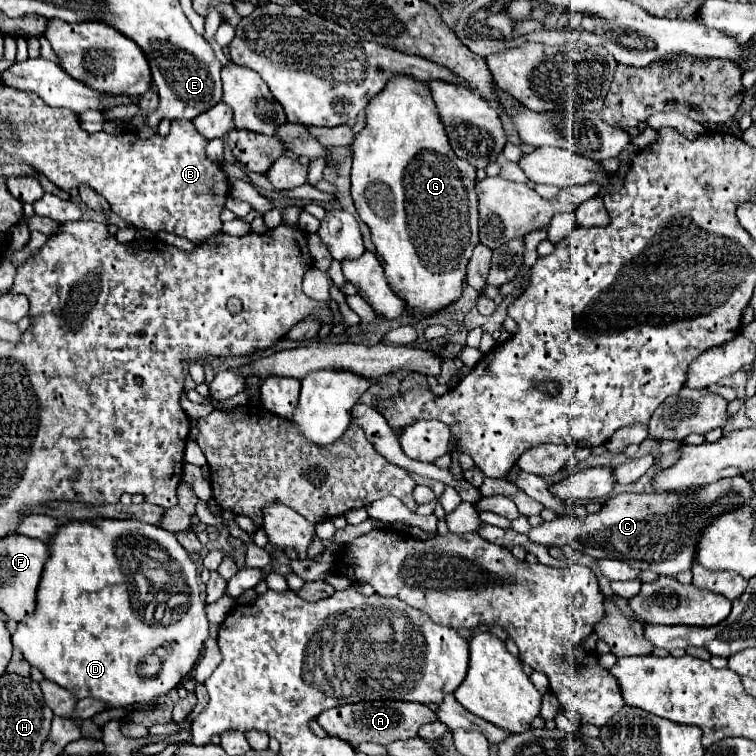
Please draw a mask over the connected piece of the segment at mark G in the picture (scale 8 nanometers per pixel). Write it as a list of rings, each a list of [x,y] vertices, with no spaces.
[[[396,75],[394,79],[390,79],[388,87],[376,95],[376,99],[372,99],[372,103],[368,103],[366,107],[366,127],[356,135],[354,143],[352,143],[352,151],[354,151],[354,161],[352,161],[352,199],[354,205],[358,209],[360,219],[370,227],[372,233],[372,243],[376,247],[376,255],[384,267],[384,277],[388,281],[388,285],[392,287],[392,291],[396,291],[396,295],[400,299],[404,299],[406,307],[410,307],[414,311],[416,317],[430,317],[438,311],[442,311],[444,307],[452,305],[454,301],[460,299],[464,283],[466,283],[466,265],[472,257],[472,249],[478,245],[478,199],[474,193],[474,185],[476,185],[476,169],[468,163],[462,161],[454,155],[448,137],[444,135],[444,127],[440,125],[440,117],[436,115],[436,105],[432,101],[432,95],[428,91],[428,85],[422,81],[414,81],[408,75]]]

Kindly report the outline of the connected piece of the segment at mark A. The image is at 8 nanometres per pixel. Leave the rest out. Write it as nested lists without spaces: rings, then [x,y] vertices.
[[[362,701],[352,705],[340,705],[328,711],[322,711],[316,717],[318,725],[330,735],[342,741],[348,741],[352,747],[358,747],[364,741],[388,745],[398,739],[412,739],[416,737],[418,729],[426,723],[436,721],[436,713],[432,713],[422,703],[408,703],[408,701]]]

